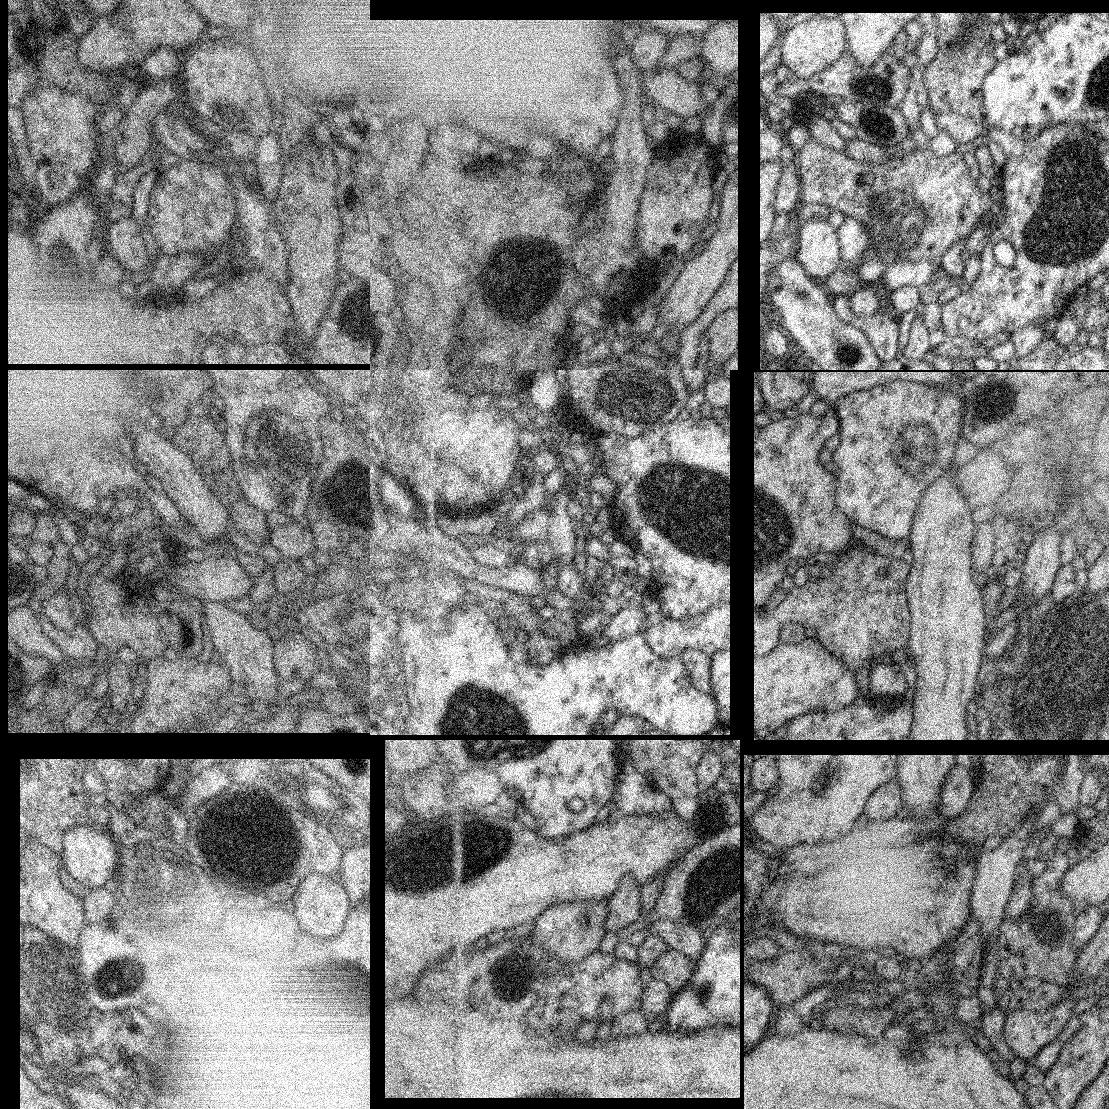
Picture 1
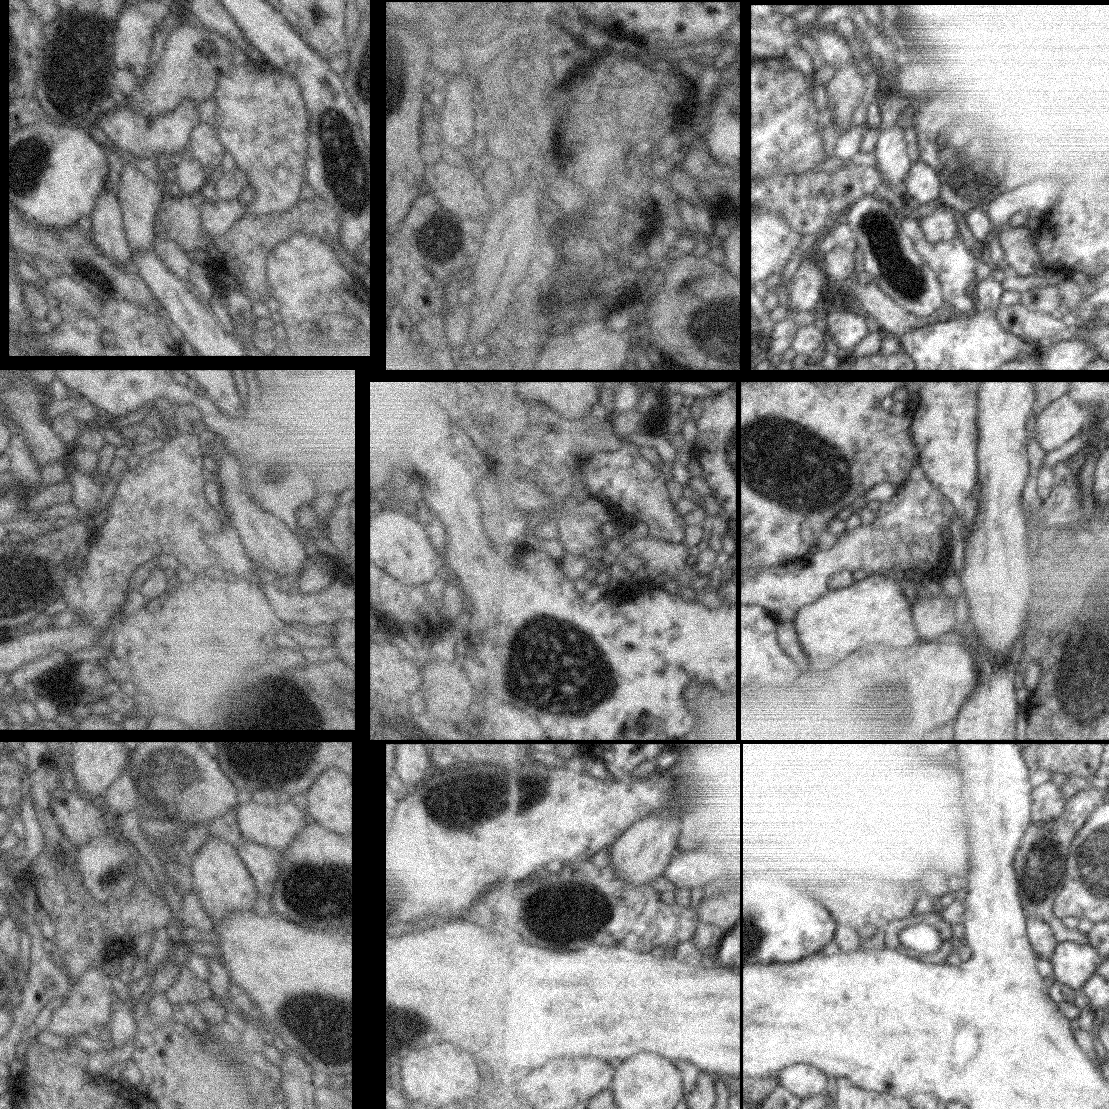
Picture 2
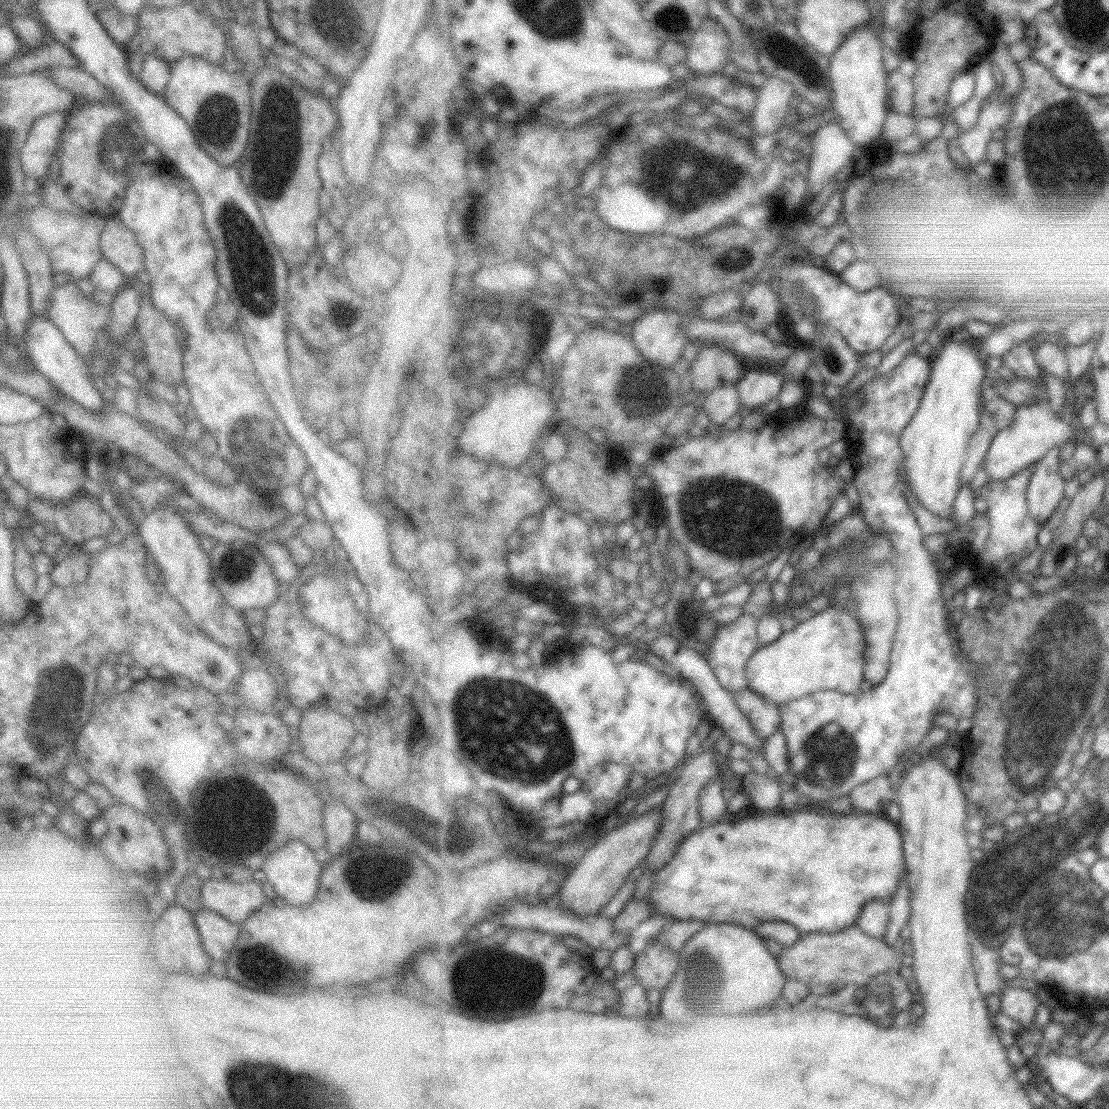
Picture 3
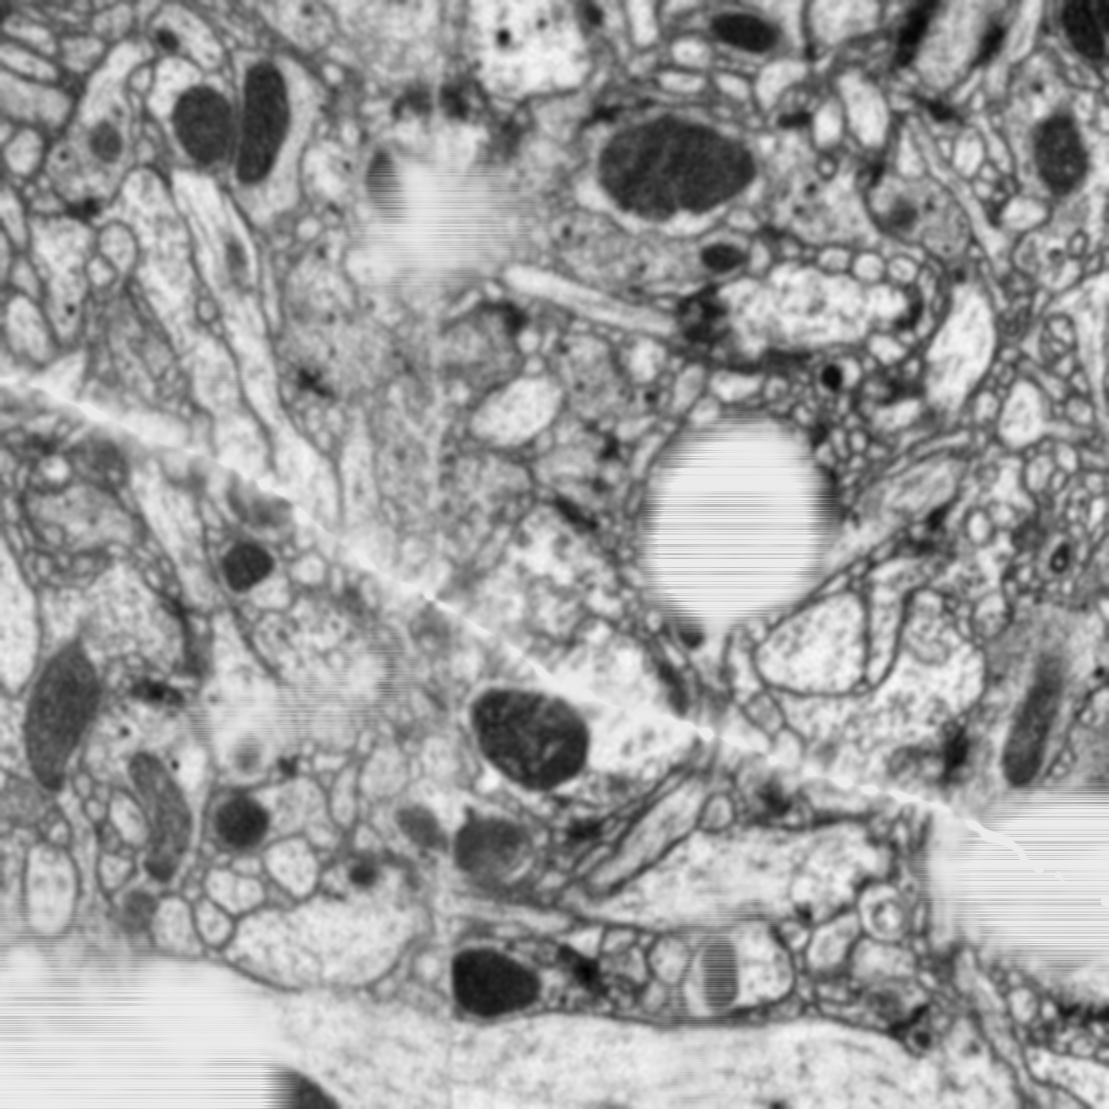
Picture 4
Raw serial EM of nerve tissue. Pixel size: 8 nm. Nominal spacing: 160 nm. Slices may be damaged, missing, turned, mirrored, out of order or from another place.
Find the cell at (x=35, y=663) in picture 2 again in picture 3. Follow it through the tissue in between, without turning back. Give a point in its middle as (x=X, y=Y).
(x=45, y=674)

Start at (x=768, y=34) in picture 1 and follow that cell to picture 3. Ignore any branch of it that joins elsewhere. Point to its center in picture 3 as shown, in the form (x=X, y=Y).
(x=709, y=51)

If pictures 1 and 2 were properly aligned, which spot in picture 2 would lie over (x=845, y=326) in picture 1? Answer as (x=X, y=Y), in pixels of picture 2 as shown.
(x=910, y=257)

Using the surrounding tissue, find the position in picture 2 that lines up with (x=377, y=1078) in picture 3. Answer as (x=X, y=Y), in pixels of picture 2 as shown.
(x=439, y=1003)

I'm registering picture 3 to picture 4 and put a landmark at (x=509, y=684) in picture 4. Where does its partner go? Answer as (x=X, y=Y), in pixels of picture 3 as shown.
(x=501, y=683)

